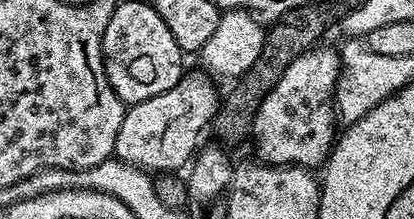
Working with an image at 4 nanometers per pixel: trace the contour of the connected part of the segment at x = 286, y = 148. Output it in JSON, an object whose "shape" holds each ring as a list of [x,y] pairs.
{"shape":[[[309,49],[304,55],[292,59],[288,71],[280,75],[280,83],[268,91],[252,130],[252,142],[267,165],[300,165],[311,171],[325,166],[336,140],[334,121],[336,106],[334,92],[338,89],[338,79],[342,71],[339,50]]]}

